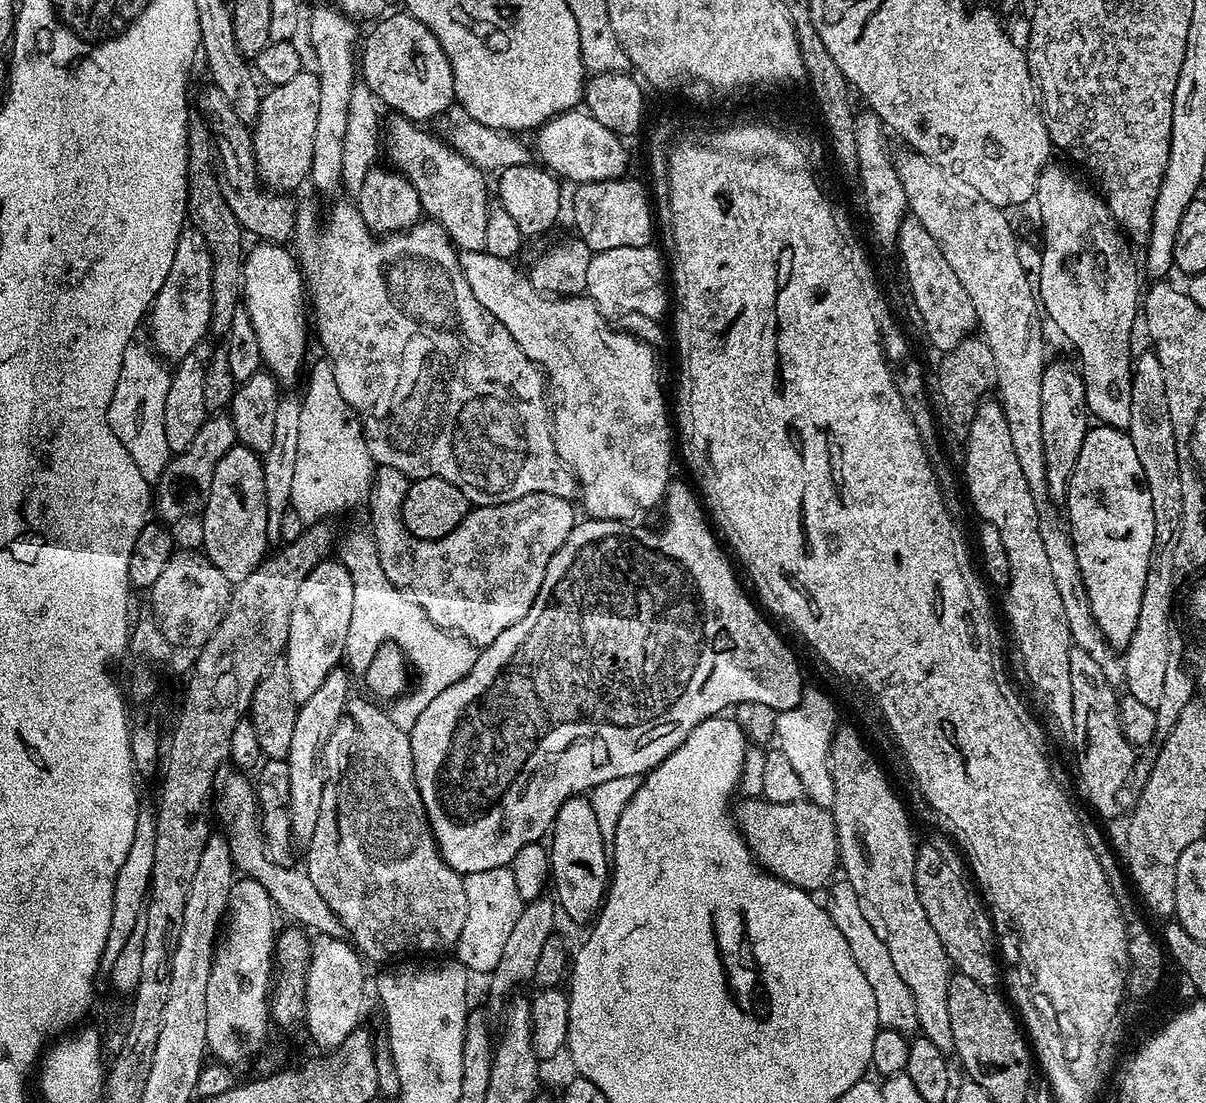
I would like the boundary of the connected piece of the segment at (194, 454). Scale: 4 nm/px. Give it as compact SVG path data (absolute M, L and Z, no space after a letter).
M212 414L205 419L202 430L198 430L198 438L194 438L192 443L185 452L177 452L169 459L166 470L161 474L158 481L158 487L154 492L154 508L158 513L159 519L173 533L179 534L188 528L188 524L197 523L198 517L204 511L204 503L210 498L210 482L214 482L214 466L218 466L218 462L222 462L222 454L226 454L232 448L237 447L236 431L232 425L232 417L228 414Z

